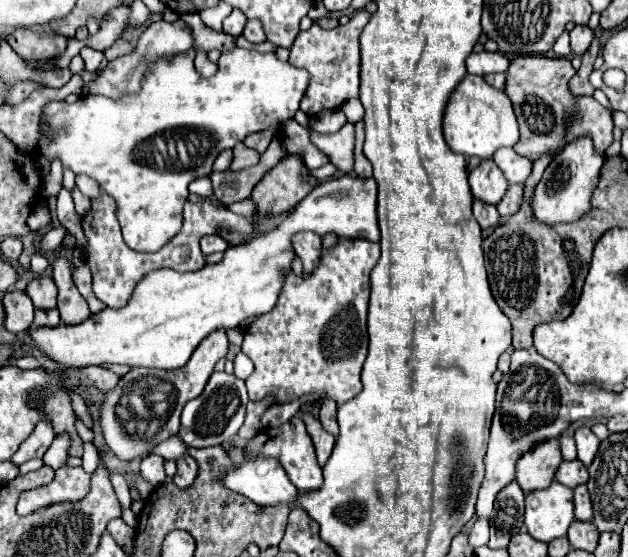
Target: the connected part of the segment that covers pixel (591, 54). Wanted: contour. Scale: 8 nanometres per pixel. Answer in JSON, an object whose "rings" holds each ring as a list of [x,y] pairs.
{"rings":[[[594,36],[588,52],[582,56],[582,66],[580,70],[574,74],[574,78],[570,80],[570,90],[576,94],[576,96],[592,96],[594,94],[594,88],[590,86],[588,82],[588,76],[592,72],[592,64],[598,56],[598,52],[602,50],[602,44],[600,44],[600,36]]]}

